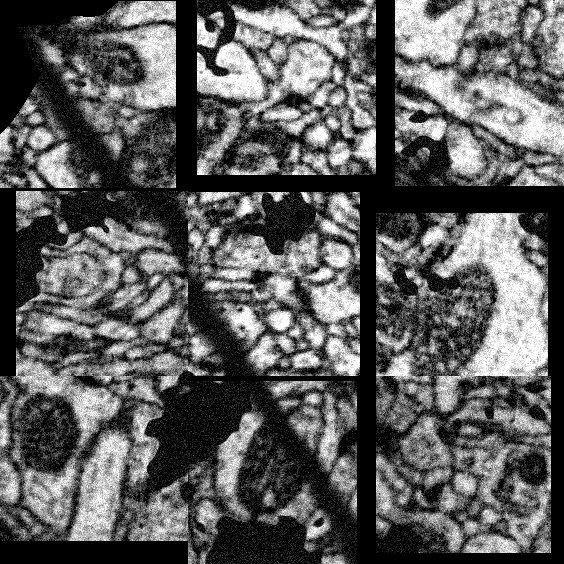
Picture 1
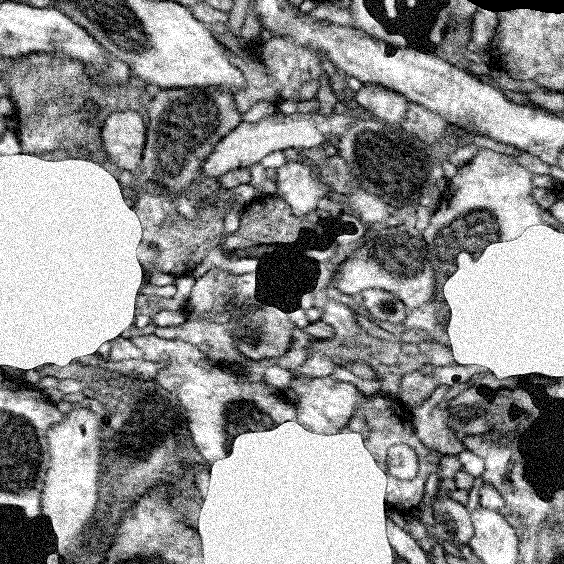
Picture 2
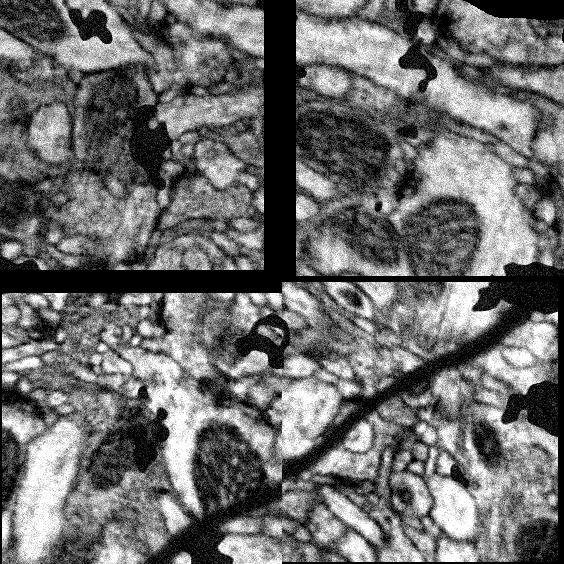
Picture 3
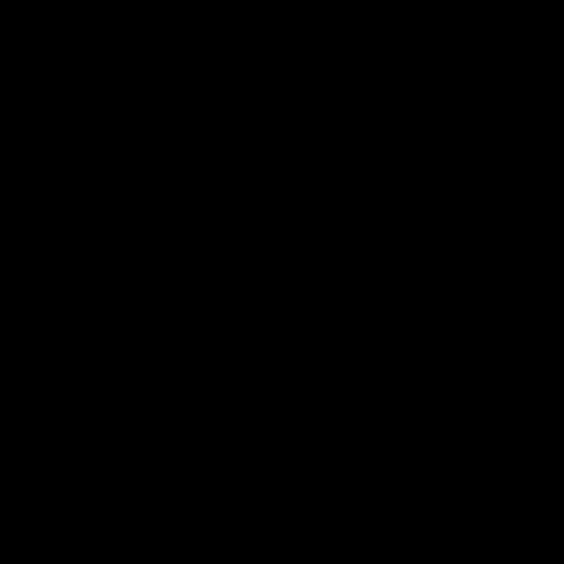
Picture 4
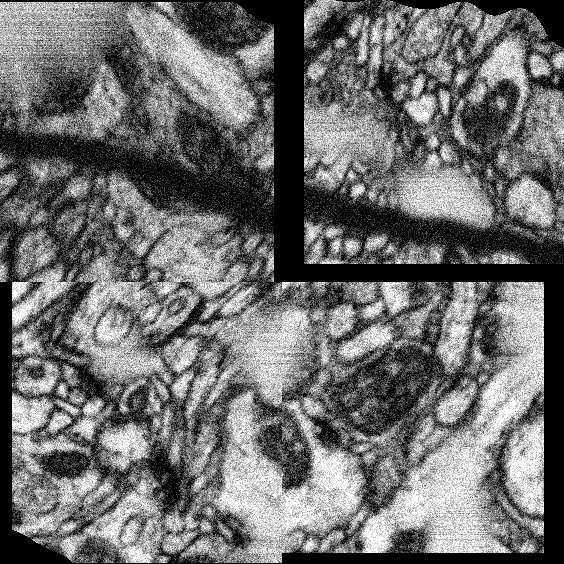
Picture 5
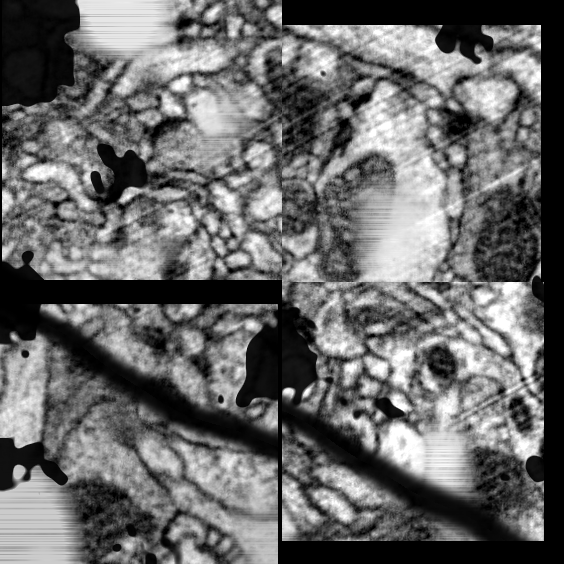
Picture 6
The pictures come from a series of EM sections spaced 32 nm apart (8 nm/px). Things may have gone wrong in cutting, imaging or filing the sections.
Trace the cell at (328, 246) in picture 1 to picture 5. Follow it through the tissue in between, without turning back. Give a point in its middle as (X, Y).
(340, 321)

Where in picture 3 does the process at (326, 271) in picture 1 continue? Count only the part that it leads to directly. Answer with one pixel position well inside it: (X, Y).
(245, 225)

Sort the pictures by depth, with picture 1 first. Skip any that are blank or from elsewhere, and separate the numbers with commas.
1, 6, 2, 3, 5

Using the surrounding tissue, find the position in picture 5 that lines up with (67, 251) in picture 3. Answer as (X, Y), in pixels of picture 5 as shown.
(429, 157)

